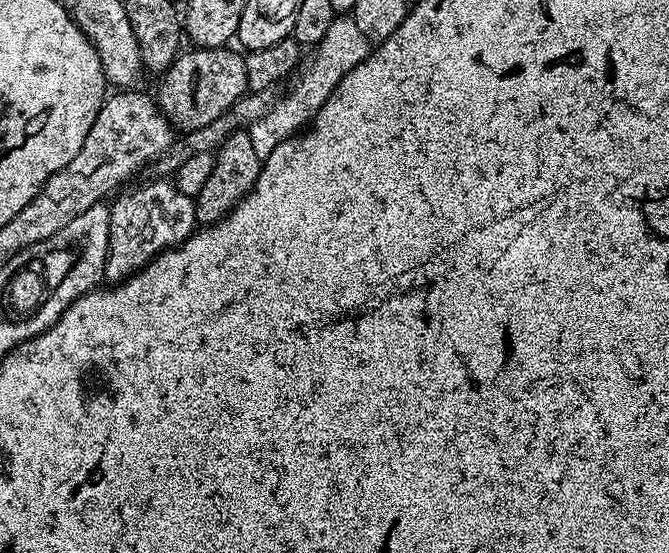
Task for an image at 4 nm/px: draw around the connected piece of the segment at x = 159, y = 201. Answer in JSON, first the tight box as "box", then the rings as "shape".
{"box":[104,178,198,282],"shape":[[[152,178],[148,182],[149,184],[144,184],[141,188],[129,187],[124,190],[129,192],[121,191],[111,201],[108,210],[108,257],[104,267],[105,281],[119,282],[128,279],[156,259],[158,253],[179,246],[198,227],[196,201],[193,197],[182,194],[182,190],[178,190],[171,179]]]}

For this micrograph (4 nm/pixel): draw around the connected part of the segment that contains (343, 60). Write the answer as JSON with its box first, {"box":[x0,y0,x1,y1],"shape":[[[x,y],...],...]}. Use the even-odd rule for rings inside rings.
{"box":[246,14,370,162],"shape":[[[340,14],[334,22],[330,22],[330,30],[326,30],[326,38],[322,38],[322,42],[315,45],[313,52],[316,53],[313,54],[308,69],[304,73],[301,71],[295,77],[296,85],[281,100],[277,99],[266,114],[246,129],[250,134],[250,142],[254,142],[254,154],[258,154],[261,162],[270,154],[274,154],[275,148],[282,146],[282,142],[286,142],[312,123],[318,110],[322,110],[326,98],[334,94],[338,82],[342,82],[342,78],[346,78],[346,74],[354,70],[354,66],[361,64],[368,57],[369,51],[370,41],[366,34],[358,30],[358,25],[351,15]]]}

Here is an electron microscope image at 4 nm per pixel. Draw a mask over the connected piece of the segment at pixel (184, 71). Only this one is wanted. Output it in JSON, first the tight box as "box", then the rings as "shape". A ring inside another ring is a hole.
{"box":[154,47,249,133],"shape":[[[235,47],[197,48],[181,51],[163,73],[160,93],[154,99],[164,111],[173,129],[181,133],[201,130],[234,106],[249,91],[246,82],[246,62]]]}

